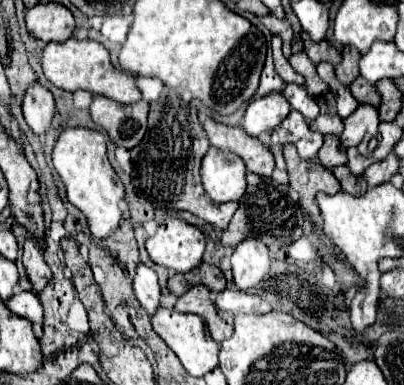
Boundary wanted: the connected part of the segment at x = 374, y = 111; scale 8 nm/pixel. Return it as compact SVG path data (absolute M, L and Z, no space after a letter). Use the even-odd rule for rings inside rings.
M360 104L346 120L344 132L340 134L342 146L358 146L364 136L376 136L378 132L378 108L372 104Z

